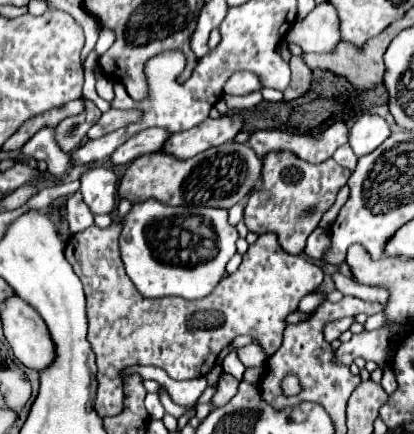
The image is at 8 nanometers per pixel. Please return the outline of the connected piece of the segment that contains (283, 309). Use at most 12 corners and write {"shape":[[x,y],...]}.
{"shape":[[118,222],[66,244],[84,284],[96,412],[120,372],[202,378],[240,334],[266,354],[322,270],[274,234],[210,296],[138,296]]}

